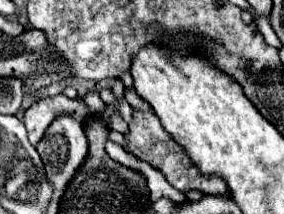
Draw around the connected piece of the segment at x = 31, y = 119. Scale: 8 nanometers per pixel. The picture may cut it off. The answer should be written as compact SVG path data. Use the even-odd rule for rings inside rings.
M53 95L53 97L45 97L35 101L23 117L27 135L29 135L29 143L37 145L45 133L45 129L53 123L55 117L59 117L61 113L71 115L73 119L77 119L79 123L85 121L85 117L91 117L87 105L81 99L69 99L65 95Z

